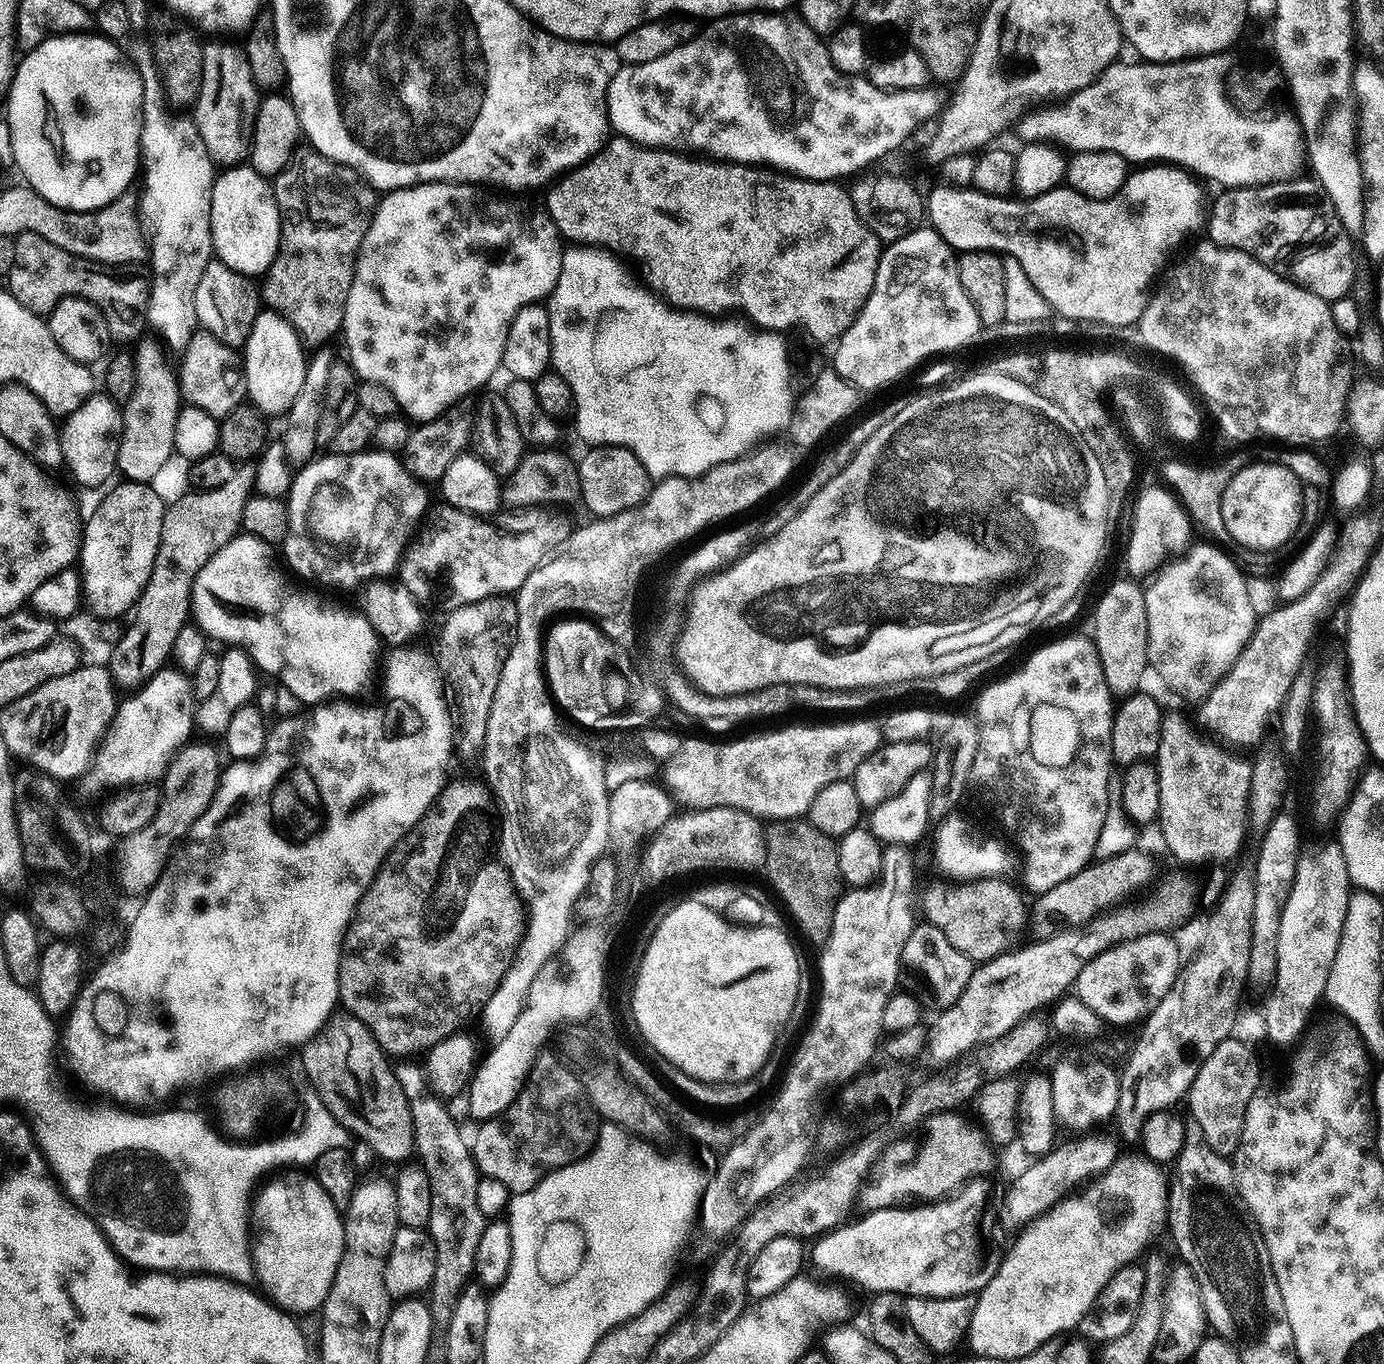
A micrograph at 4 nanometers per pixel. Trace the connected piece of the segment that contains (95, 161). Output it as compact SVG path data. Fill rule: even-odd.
M69 34L66 36L51 36L46 42L38 45L33 52L25 52L19 57L16 66L16 76L12 87L6 93L8 113L6 119L10 126L10 146L14 146L14 168L24 175L23 183L33 188L46 202L71 212L93 212L105 208L120 196L129 191L132 179L137 179L140 166L140 127L142 126L142 90L144 83L138 74L135 63L120 53L121 45L115 40L108 40L99 34Z

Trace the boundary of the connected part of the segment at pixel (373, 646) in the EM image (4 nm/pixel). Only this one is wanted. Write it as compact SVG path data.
M237 534L233 540L226 542L226 546L222 546L222 550L218 550L218 554L214 554L214 558L210 558L210 562L206 562L206 566L198 572L198 578L192 587L191 619L196 621L197 627L203 629L205 636L211 638L213 641L221 640L221 645L243 648L257 669L263 675L264 672L268 675L265 677L275 678L282 685L282 688L282 683L284 683L285 689L283 688L283 691L285 693L288 691L290 695L297 696L302 703L308 704L307 706L320 706L325 702L335 701L337 699L335 696L352 696L355 692L362 691L367 686L368 679L372 676L372 671L376 668L376 659L379 658L380 646L382 647L382 640L377 636L373 626L371 626L371 622L359 611L357 613L347 612L346 609L339 608L336 604L324 605L314 593L303 592L300 588L292 589L291 582L284 577L285 569L281 567L278 560L278 565L276 565L276 560L272 557L272 552L274 552L273 545L265 544L263 540L259 540L256 536L247 534Z

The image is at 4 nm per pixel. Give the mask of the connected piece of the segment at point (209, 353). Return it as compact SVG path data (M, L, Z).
M197 330L183 353L184 366L178 372L182 396L191 407L206 410L206 414L223 418L240 404L245 403L248 391L244 377L244 362L241 353L214 338L214 334Z

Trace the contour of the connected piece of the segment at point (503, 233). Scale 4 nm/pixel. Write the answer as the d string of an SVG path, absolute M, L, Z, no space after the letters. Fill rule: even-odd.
M415 184L409 188L385 191L379 197L372 225L356 256L354 282L350 286L350 298L346 298L342 337L348 346L347 363L360 380L376 381L386 386L394 394L405 417L416 422L438 418L445 410L468 398L471 392L478 391L496 371L501 371L502 350L506 350L506 334L510 330L510 322L514 322L514 314L518 314L522 306L547 301L552 295L562 270L564 250L560 231L548 217L547 211L543 207L535 208L527 204L524 198L509 198L474 184Z

